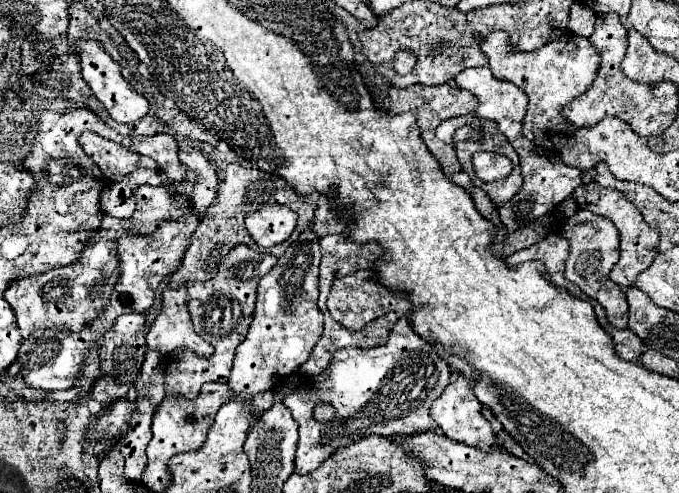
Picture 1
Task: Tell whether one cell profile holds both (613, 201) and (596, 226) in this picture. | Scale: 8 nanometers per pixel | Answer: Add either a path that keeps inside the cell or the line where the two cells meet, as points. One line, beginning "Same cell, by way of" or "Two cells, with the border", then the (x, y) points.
Two cells, with the border (579, 209), (587, 209), (596, 215), (607, 217), (618, 230), (620, 258), (612, 267), (609, 276), (616, 285), (625, 290)

